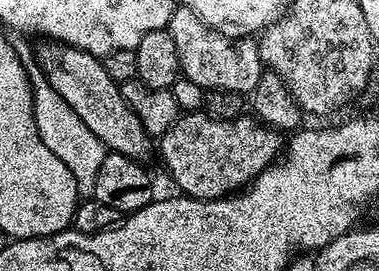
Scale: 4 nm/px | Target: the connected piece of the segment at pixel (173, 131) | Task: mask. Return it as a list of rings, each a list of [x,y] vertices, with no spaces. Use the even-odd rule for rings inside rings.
[[[185,113],[177,118],[175,125],[171,125],[171,129],[167,129],[167,133],[160,136],[159,139],[159,155],[161,151],[161,159],[165,162],[165,167],[169,170],[171,178],[177,182],[176,190],[182,195],[188,195],[190,199],[223,199],[246,187],[257,178],[261,171],[265,170],[270,163],[278,158],[279,152],[282,150],[283,143],[280,143],[278,132],[274,131],[272,127],[258,121],[256,118],[238,117],[235,119],[214,119],[204,113]]]

